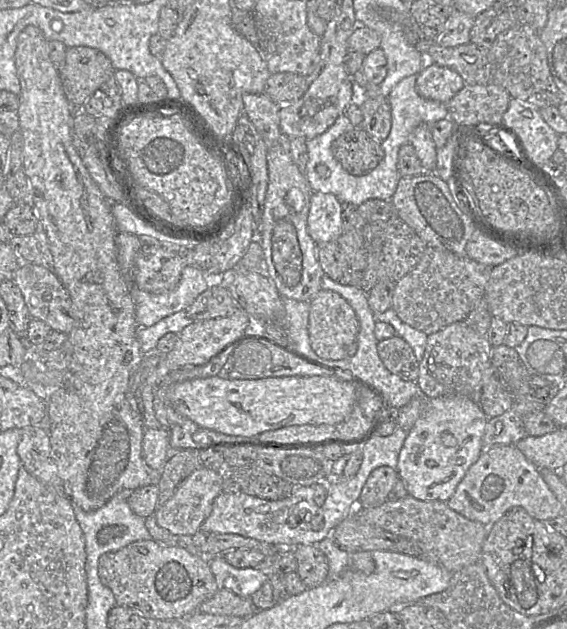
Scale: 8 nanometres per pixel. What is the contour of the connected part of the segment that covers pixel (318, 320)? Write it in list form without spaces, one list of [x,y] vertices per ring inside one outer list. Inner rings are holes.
[[[321,289],[309,301],[309,340],[313,351],[322,359],[337,361],[348,357],[351,344],[357,343],[358,317],[351,305],[338,293]]]

